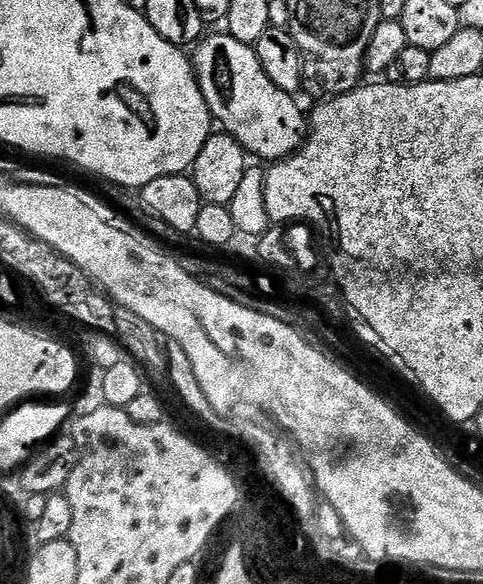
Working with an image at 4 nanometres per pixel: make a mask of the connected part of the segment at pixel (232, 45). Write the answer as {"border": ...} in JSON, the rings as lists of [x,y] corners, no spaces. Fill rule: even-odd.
{"border":[[[228,33],[211,35],[206,36],[196,46],[197,53],[194,53],[193,60],[197,78],[214,118],[220,124],[222,121],[225,125],[224,130],[235,136],[250,156],[255,155],[267,160],[267,163],[274,163],[296,154],[308,138],[309,132],[308,116],[306,112],[304,115],[300,105],[295,101],[296,96],[292,92],[279,89],[271,81],[252,44],[241,42]]]}

